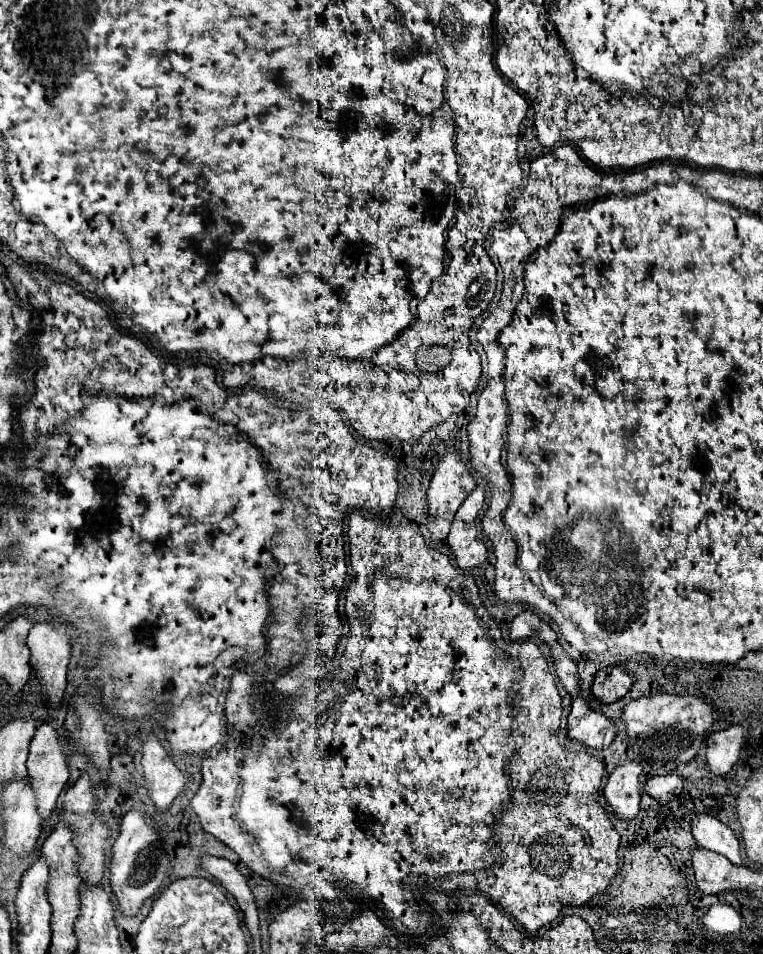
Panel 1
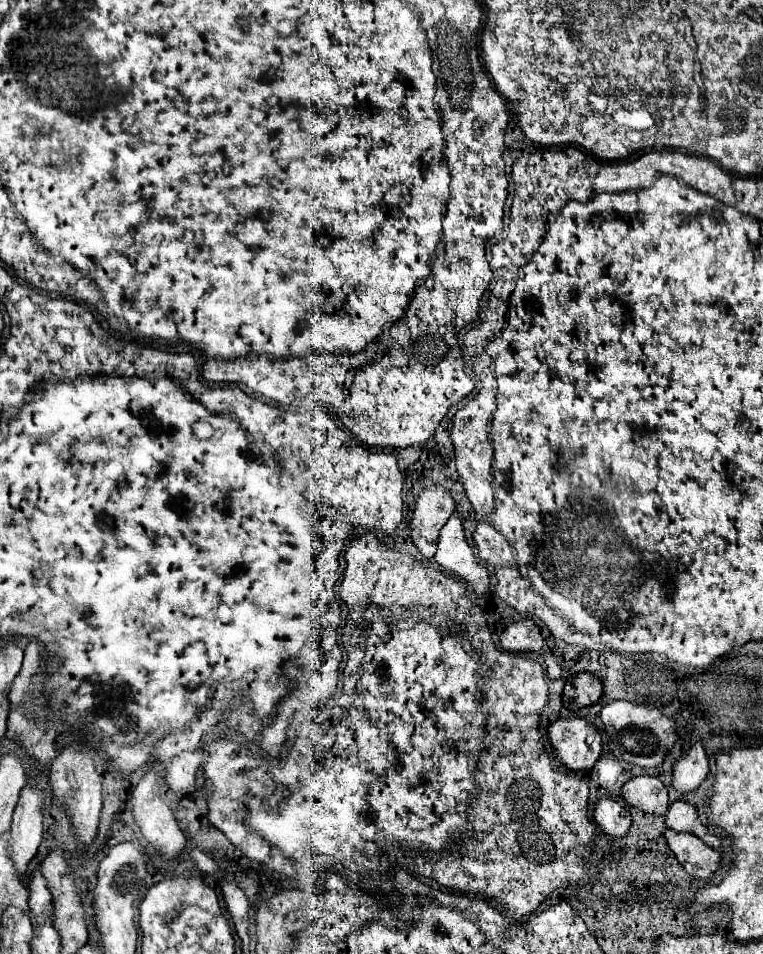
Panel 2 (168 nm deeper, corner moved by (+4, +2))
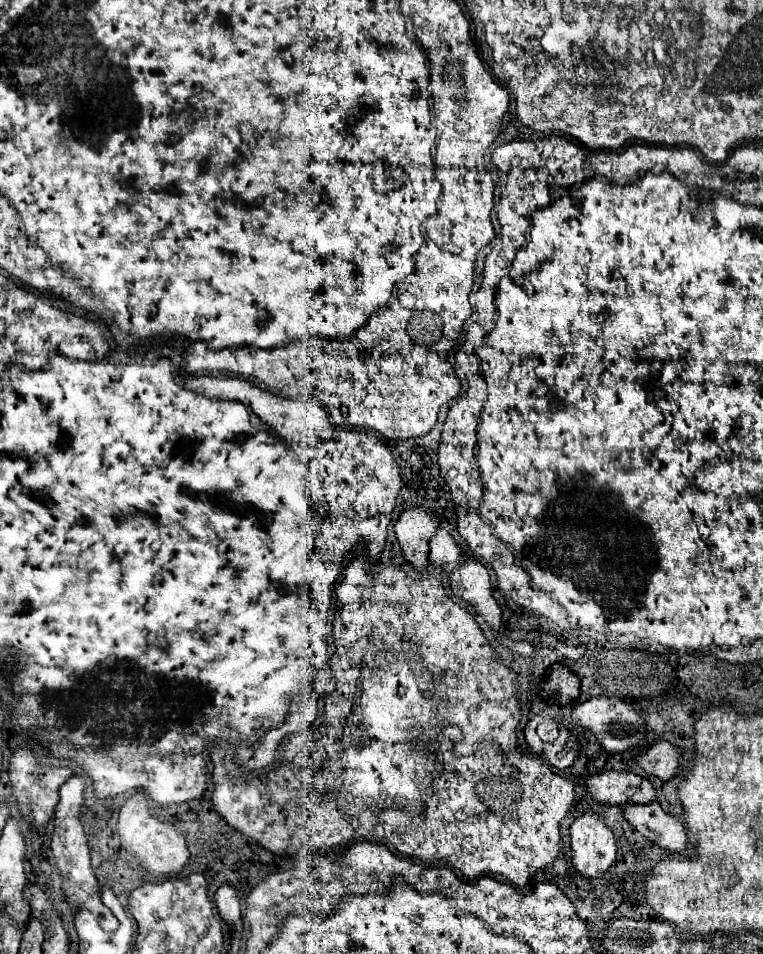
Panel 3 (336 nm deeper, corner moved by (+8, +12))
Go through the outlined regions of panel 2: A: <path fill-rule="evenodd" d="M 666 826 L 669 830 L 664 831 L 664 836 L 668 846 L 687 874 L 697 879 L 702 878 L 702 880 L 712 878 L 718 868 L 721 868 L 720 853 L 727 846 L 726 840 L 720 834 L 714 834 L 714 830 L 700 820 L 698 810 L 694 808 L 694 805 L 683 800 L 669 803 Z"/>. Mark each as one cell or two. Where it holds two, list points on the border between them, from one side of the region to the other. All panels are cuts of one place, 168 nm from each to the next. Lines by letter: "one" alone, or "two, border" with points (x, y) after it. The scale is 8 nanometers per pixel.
A: two, border (669, 829), (693, 833), (705, 843), (720, 851)

